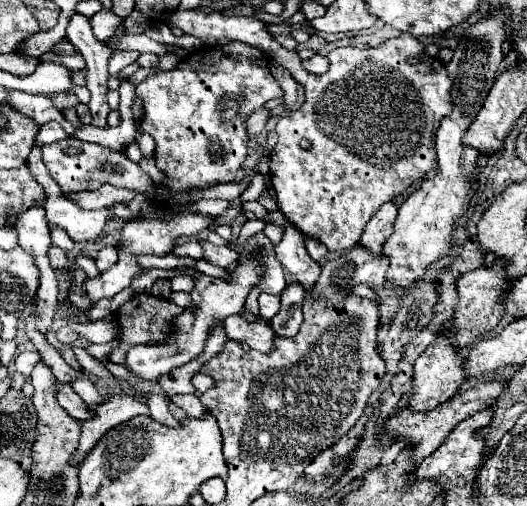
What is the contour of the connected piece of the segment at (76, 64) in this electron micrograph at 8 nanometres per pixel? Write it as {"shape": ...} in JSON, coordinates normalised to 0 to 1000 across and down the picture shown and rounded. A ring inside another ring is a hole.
{"shape":[[[148,105],[148,109],[121,109],[118,113],[118,125],[140,144],[140,140],[159,140],[159,132],[163,132],[163,125],[156,121],[156,109]]]}

